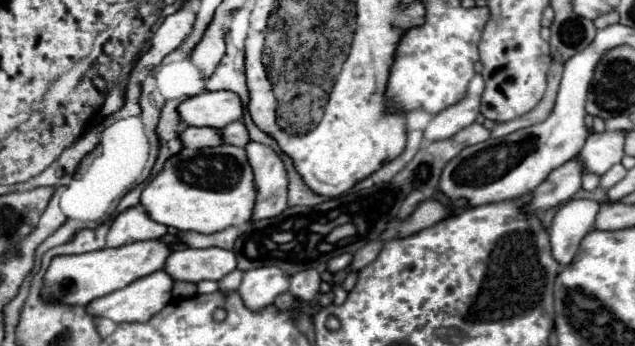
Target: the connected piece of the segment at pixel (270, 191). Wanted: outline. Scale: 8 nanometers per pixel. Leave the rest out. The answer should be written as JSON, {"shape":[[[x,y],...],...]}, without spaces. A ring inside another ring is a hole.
{"shape":[[[261,143],[245,145],[249,165],[255,177],[257,199],[251,221],[277,217],[287,209],[287,173],[279,155]]]}

